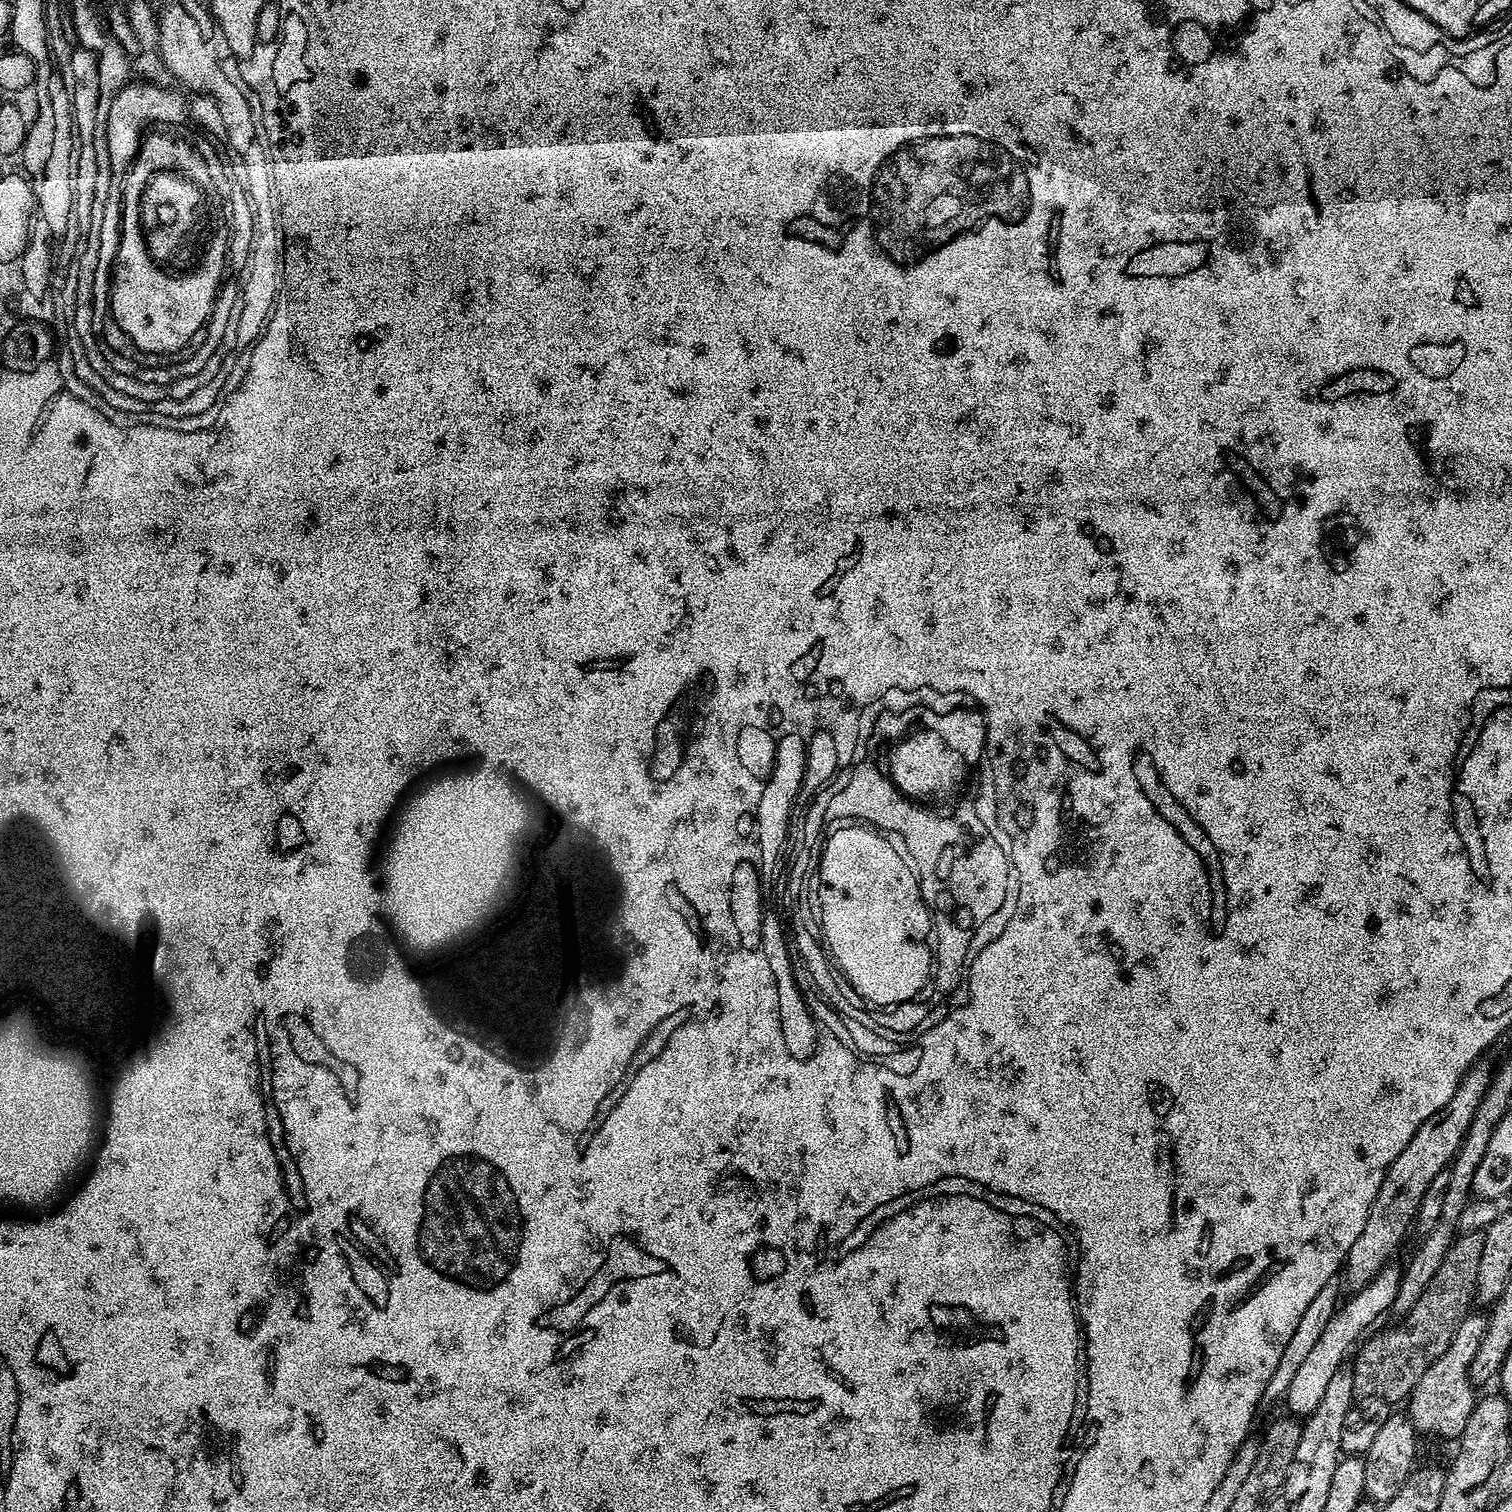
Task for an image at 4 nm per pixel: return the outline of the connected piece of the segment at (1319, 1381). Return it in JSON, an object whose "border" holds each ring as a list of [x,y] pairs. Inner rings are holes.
{"border":[[[1385,1266],[1381,1268],[1376,1277],[1365,1288],[1355,1289],[1351,1293],[1352,1297],[1349,1300],[1347,1297],[1337,1307],[1336,1313],[1330,1318],[1330,1322],[1326,1322],[1326,1330],[1322,1330],[1318,1342],[1310,1349],[1310,1355],[1303,1360],[1302,1366],[1294,1373],[1294,1382],[1290,1382],[1286,1405],[1288,1404],[1287,1411],[1291,1415],[1297,1418],[1306,1418],[1318,1407],[1318,1402],[1322,1402],[1322,1398],[1326,1395],[1326,1386],[1330,1386],[1330,1378],[1334,1378],[1334,1374],[1338,1374],[1345,1367],[1350,1353],[1357,1347],[1361,1337],[1369,1331],[1367,1328],[1383,1312],[1387,1313],[1391,1309],[1394,1294],[1398,1294],[1398,1286],[1402,1275],[1399,1267],[1397,1269],[1392,1267]],[[1344,1359],[1346,1359],[1345,1364]]]}

